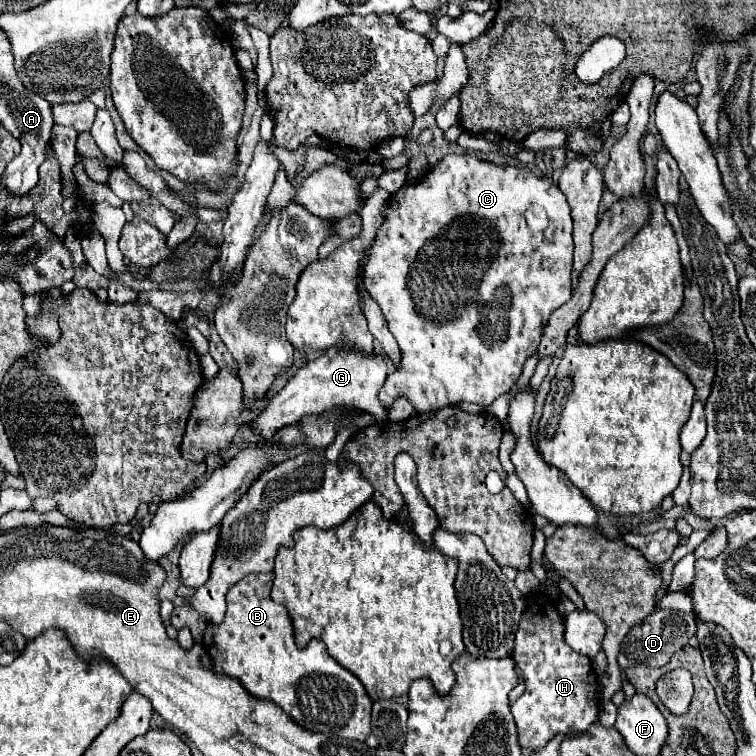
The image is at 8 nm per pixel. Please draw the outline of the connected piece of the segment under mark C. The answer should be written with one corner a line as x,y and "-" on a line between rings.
446,155
440,159
434,169
430,169
422,181
404,185
398,193
394,193
388,201
386,219
380,225
376,233
376,241
370,249
370,259
364,267
362,279
372,295
372,299
378,301
382,307
382,313
388,321
390,333
398,341
400,347
400,365
396,371
392,371
386,377
386,383
378,391
378,399
384,409
390,409
392,403
400,397
406,397
416,413
432,413
448,405
458,405
462,401
476,403
482,407
488,407
498,395
506,393
520,377
522,367
526,359
536,351
542,329
548,321
548,317
562,307
570,295
570,279
572,279
572,253
574,253
574,241
572,241
572,215
570,207
564,199
564,193
558,189
558,185
550,177
538,177
526,167
514,167
514,165
494,165
480,161
476,157
464,157
464,155

